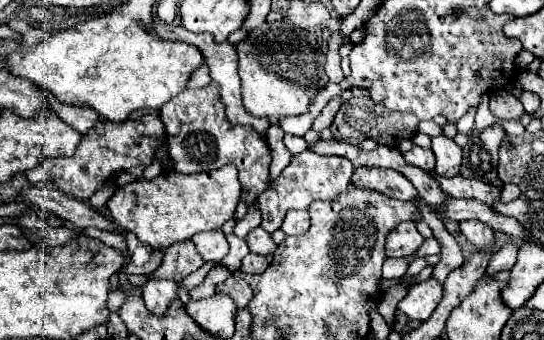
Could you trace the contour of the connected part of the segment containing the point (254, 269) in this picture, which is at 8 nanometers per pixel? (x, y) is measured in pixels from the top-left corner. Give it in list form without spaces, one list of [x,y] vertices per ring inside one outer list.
[[[249,253],[249,255],[243,257],[241,271],[243,271],[243,273],[263,273],[267,267],[269,267],[269,263],[267,263],[267,259],[265,259],[263,255]]]

